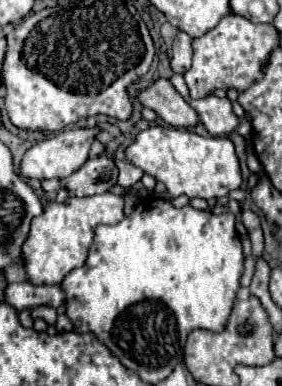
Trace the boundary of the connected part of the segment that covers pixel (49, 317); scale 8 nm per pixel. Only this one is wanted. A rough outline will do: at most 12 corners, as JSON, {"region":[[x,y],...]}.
{"region":[[35,307],[33,319],[45,319],[49,325],[55,323],[55,307]]}

